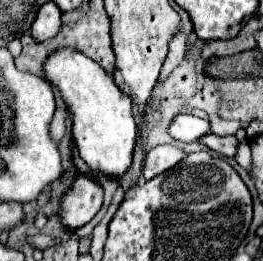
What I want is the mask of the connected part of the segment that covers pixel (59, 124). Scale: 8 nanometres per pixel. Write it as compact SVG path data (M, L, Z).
M62 106L62 108L56 108L56 114L54 114L54 120L52 120L52 136L56 142L62 140L64 132L66 132L66 114L68 114L68 108Z

